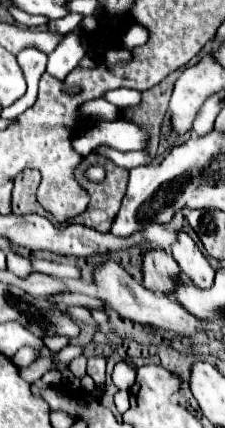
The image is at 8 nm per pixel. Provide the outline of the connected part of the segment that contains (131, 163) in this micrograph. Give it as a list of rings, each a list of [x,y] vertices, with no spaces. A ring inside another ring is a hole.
[[[102,145],[102,147],[96,147],[94,153],[106,157],[106,159],[110,159],[114,165],[118,165],[118,167],[122,167],[122,169],[128,169],[128,171],[134,169],[134,167],[150,165],[150,163],[152,163],[152,159],[150,159],[150,155],[148,155],[146,151],[130,151],[130,153],[122,153],[122,151],[116,151],[116,149],[112,149],[112,147]]]

